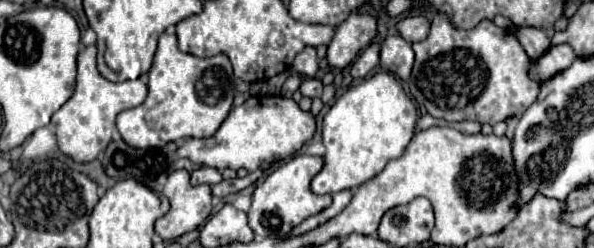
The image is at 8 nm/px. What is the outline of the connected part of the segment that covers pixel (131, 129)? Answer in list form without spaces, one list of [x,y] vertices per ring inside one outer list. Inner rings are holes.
[[[173,32],[159,36],[153,66],[149,70],[149,94],[137,108],[123,110],[117,116],[117,130],[123,140],[135,148],[165,146],[181,138],[209,138],[219,128],[219,122],[229,114],[237,94],[233,68],[227,54],[199,58],[177,48]]]

